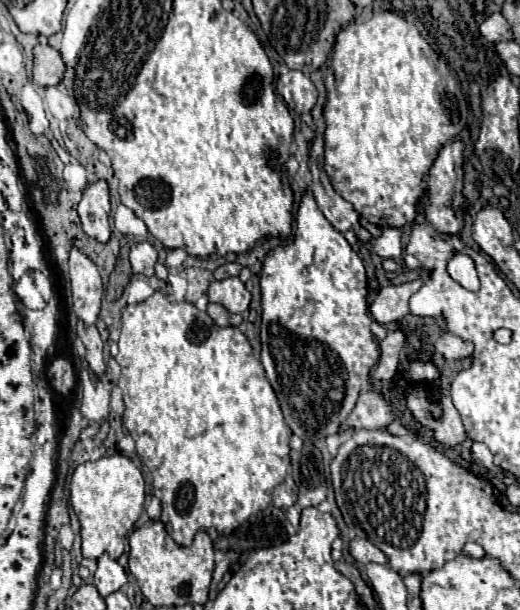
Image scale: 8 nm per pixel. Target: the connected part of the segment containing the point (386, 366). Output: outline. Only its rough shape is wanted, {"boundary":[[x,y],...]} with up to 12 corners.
{"boundary":[[388,332],[380,342],[376,380],[392,380],[398,354],[404,346],[402,332]]}

